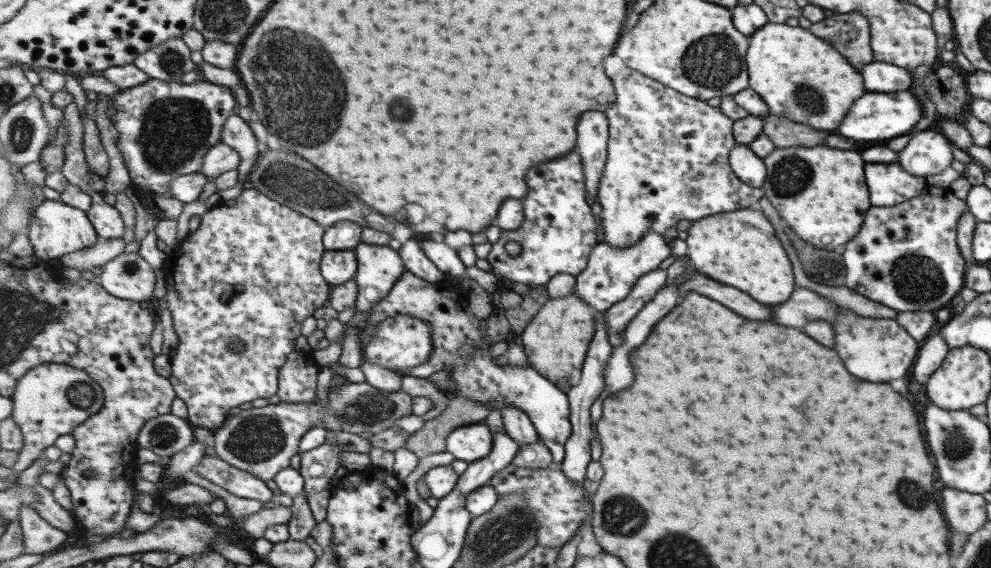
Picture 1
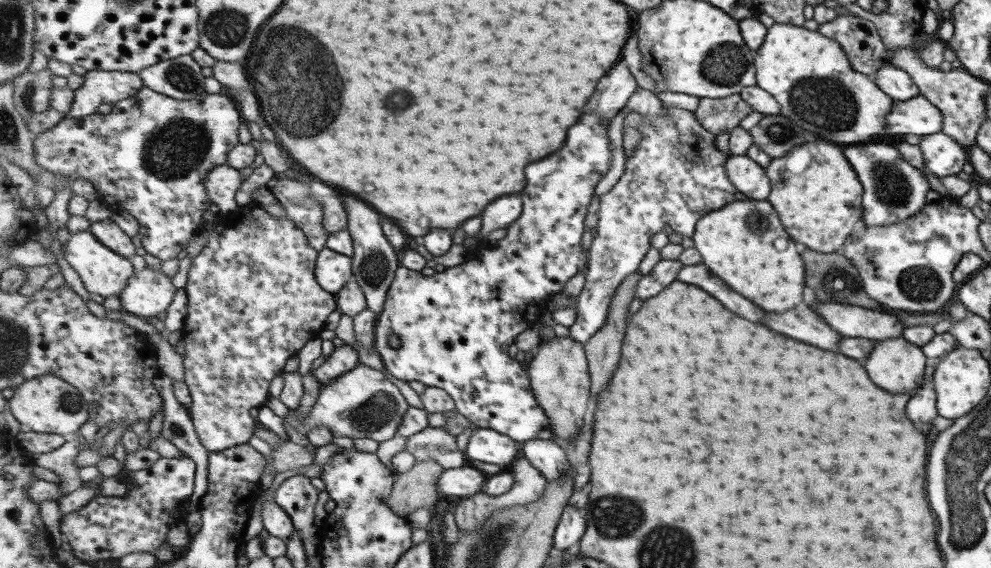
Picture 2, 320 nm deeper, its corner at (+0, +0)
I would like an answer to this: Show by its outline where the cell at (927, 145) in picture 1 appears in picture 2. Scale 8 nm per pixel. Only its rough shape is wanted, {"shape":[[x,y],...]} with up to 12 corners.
{"shape":[[941,131],[921,136],[923,166],[957,175],[968,155]]}

